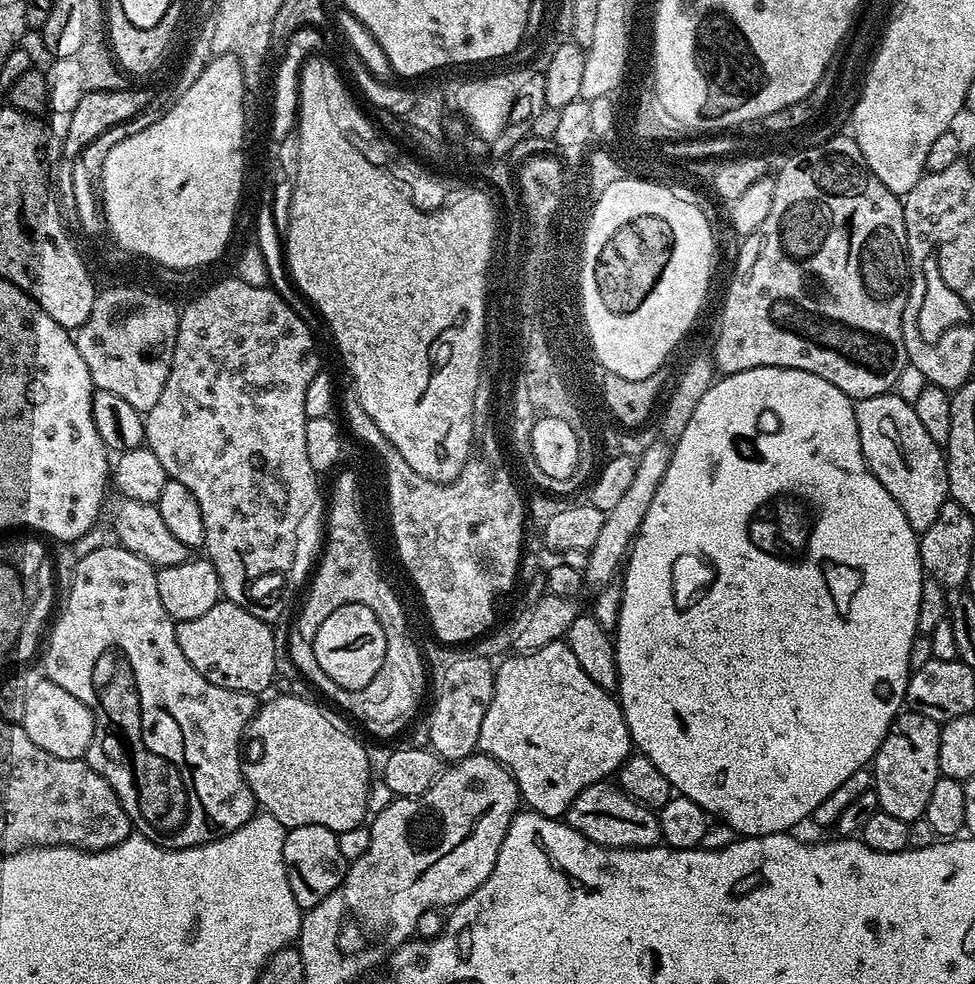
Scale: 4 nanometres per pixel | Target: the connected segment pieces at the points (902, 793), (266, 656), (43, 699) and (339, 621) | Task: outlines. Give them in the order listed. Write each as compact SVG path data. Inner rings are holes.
M904 710L893 720L870 765L879 811L909 822L923 817L930 794L934 794L934 786L942 779L938 762L940 730L937 721L926 718L921 712Z
M222 598L199 618L179 621L176 625L176 637L179 655L186 661L187 667L198 670L198 674L214 682L214 686L253 694L261 694L260 692L269 691L273 687L275 654L272 624L269 621L254 618L250 610L238 606L232 600Z
M40 678L36 685L27 689L24 701L23 727L34 742L34 746L42 746L50 754L67 760L81 759L92 745L92 737L96 734L96 723L92 717L92 711L83 704L74 694L66 694L62 686L58 686L53 680Z
M363 604L339 606L315 631L312 638L314 655L322 670L346 690L358 691L370 686L386 658L386 638L381 635L374 611Z

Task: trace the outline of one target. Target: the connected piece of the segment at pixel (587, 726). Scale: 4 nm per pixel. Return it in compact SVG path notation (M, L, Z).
M567 643L546 644L523 654L512 654L495 669L496 681L482 730L478 734L478 748L485 756L492 756L507 768L520 791L520 799L531 811L560 818L582 794L582 790L596 786L599 780L619 773L625 760L633 755L632 735L620 701L608 692L582 666Z

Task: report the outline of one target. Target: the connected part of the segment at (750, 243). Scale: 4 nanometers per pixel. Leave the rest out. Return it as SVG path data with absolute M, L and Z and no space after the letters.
M839 135L830 138L821 148L816 147L816 151L797 156L791 163L788 163L787 167L779 167L774 179L776 181L774 203L770 205L770 214L766 214L762 226L758 226L758 230L754 230L754 234L743 237L741 244L744 245L741 246L740 253L736 256L736 269L733 270L732 281L728 284L728 297L724 300L724 313L720 316L720 333L716 336L716 348L714 347L715 367L724 374L745 372L751 368L793 368L794 370L802 370L810 374L818 374L818 378L826 378L826 382L838 386L838 390L842 390L847 396L852 397L853 401L865 400L871 396L880 396L883 392L893 391L898 378L902 374L904 365L908 363L904 335L902 334L902 318L908 301L910 265L908 263L908 239L906 238L906 226L904 225L904 205L901 197L894 195L890 190L886 190L886 186L882 186L882 182L878 182L878 178L869 176L868 169L864 168L864 163L860 160L859 152L852 144L849 144L848 140Z

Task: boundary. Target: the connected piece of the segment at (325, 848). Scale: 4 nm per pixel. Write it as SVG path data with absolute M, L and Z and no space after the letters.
M311 824L290 828L284 834L284 861L294 898L301 910L318 906L326 894L330 894L342 882L350 861L338 850L338 835L326 826Z

